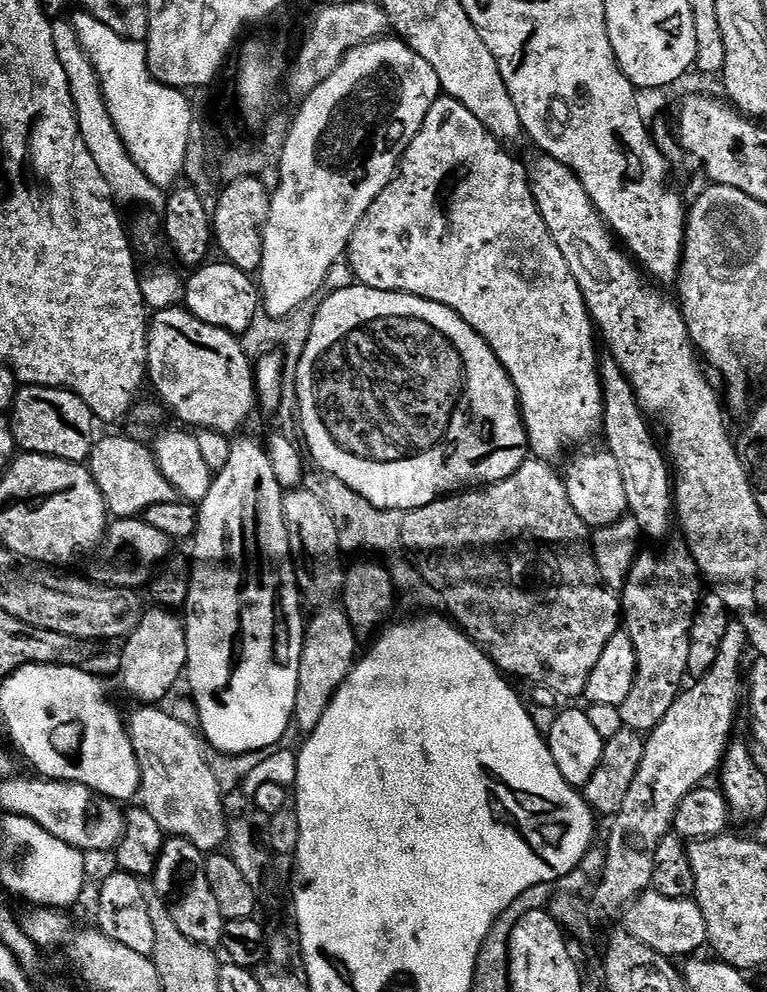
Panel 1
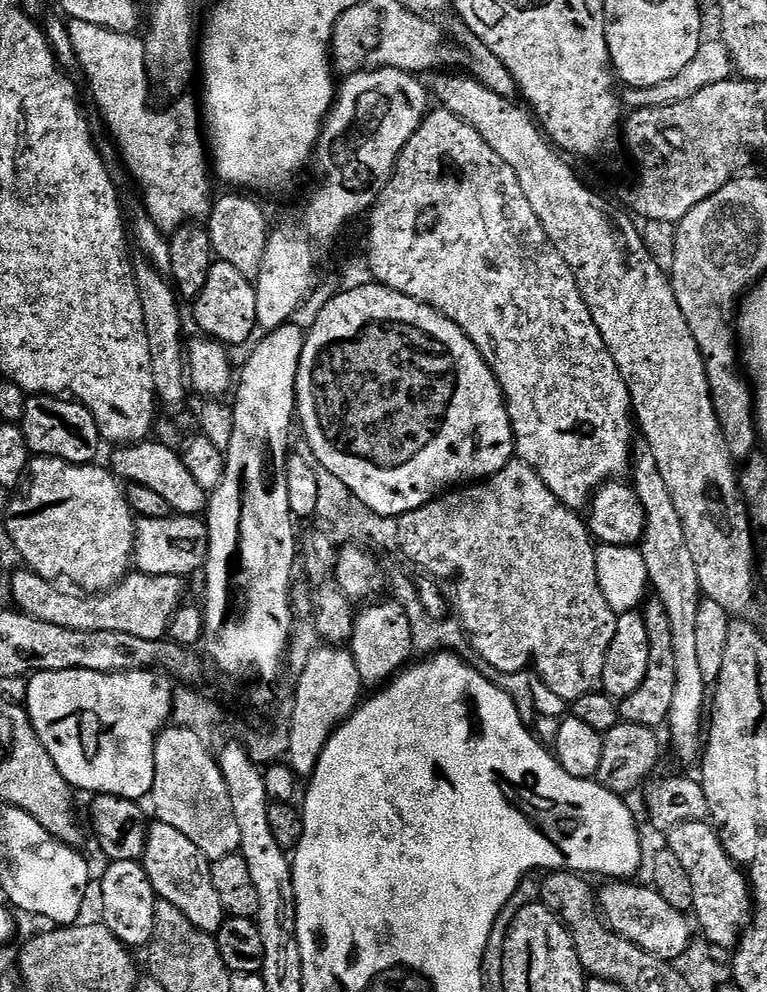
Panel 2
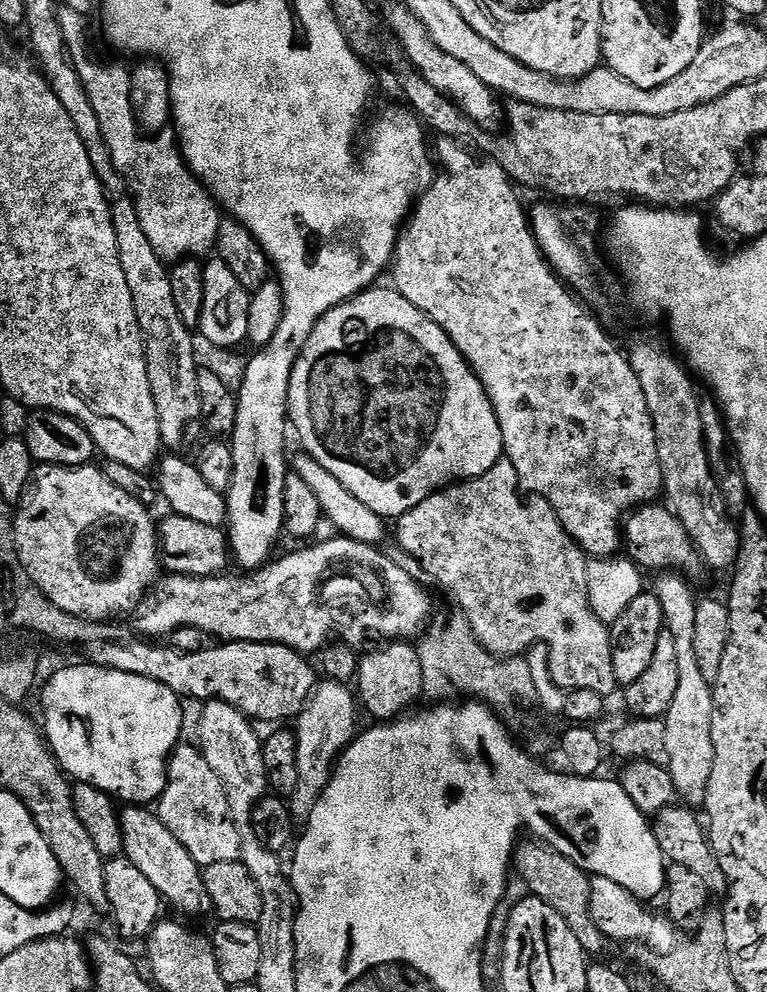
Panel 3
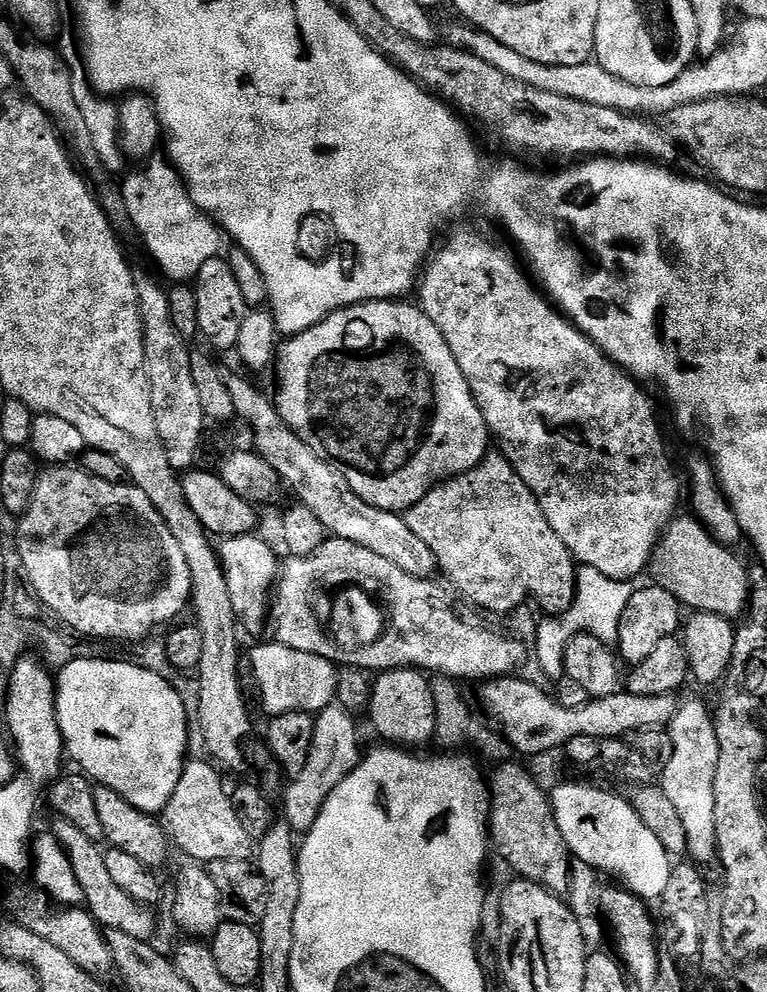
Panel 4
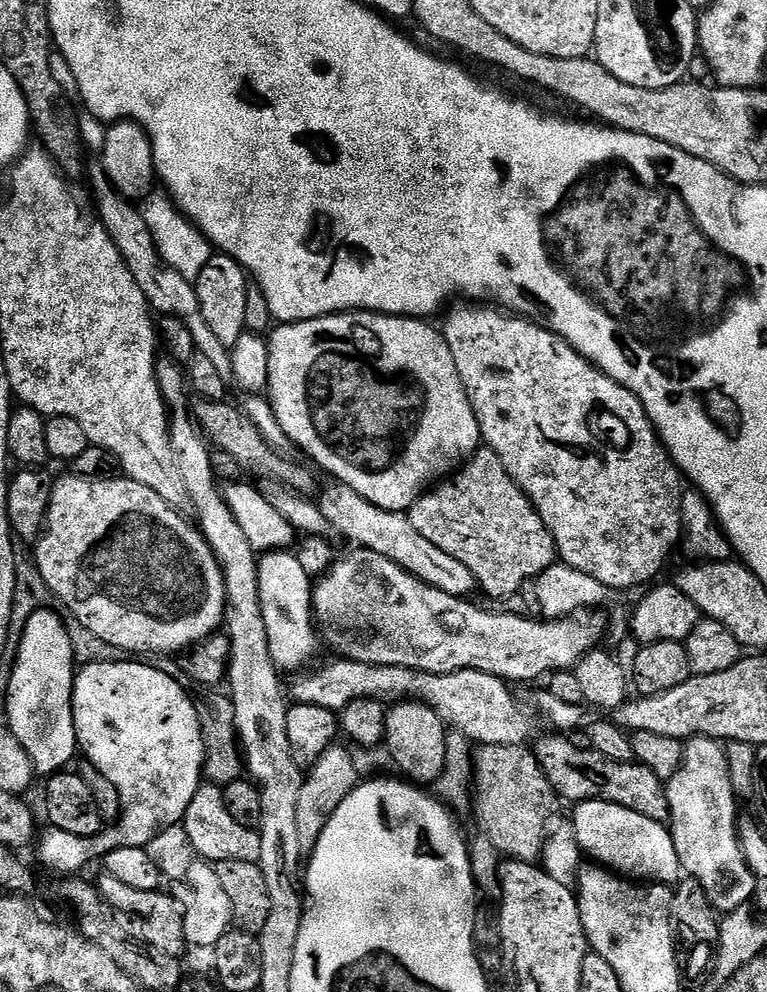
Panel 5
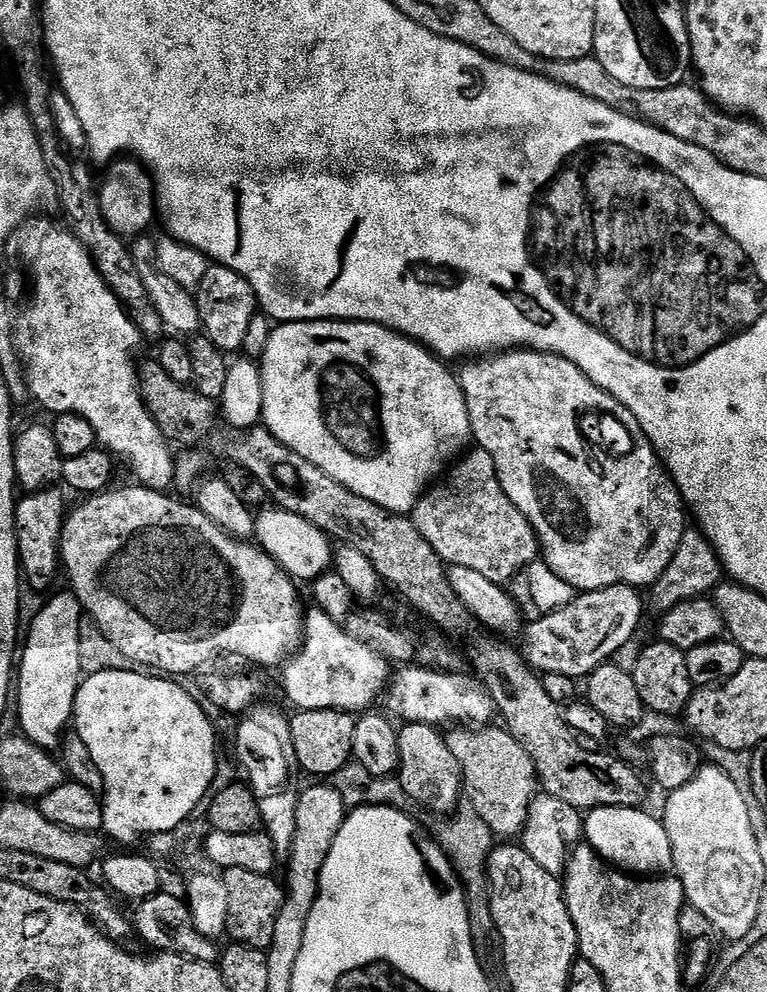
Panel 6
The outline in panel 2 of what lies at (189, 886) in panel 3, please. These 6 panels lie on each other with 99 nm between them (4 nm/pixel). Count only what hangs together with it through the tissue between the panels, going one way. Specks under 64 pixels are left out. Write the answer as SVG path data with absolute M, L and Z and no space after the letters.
M149 823L142 863L157 897L172 903L177 910L182 910L182 914L195 928L214 934L224 924L226 913L210 882L210 862L202 854L202 850L198 850L198 846L194 846L194 842L186 838L186 834L174 830L174 826Z

